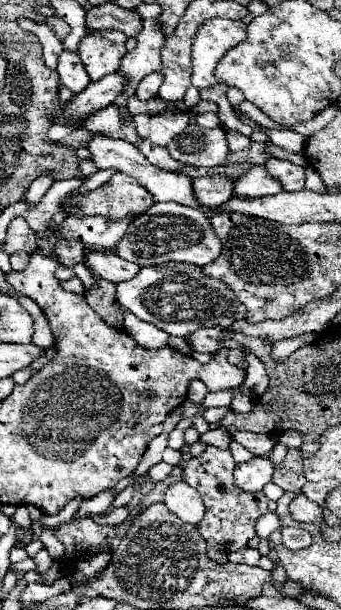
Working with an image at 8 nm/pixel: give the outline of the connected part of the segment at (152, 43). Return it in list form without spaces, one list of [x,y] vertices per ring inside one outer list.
[[[144,20],[142,32],[138,34],[138,44],[130,50],[120,64],[120,74],[126,78],[124,92],[114,100],[118,110],[122,110],[122,118],[128,118],[128,98],[136,92],[138,82],[152,72],[160,70],[160,48],[164,46],[164,36],[158,30],[154,20]]]

